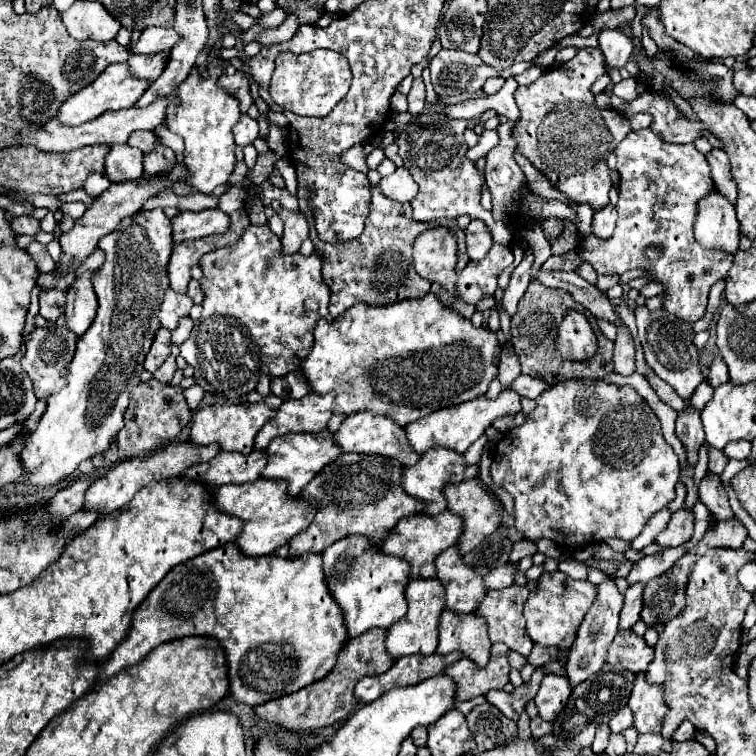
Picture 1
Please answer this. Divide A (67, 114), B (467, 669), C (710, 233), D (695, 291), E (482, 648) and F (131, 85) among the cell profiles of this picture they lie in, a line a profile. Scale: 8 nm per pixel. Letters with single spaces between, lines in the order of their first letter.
A F
B
C
D
E

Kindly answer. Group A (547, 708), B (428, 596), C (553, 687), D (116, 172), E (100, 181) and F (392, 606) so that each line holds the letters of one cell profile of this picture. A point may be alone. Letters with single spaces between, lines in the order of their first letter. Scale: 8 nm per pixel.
A C
B
D
E
F

